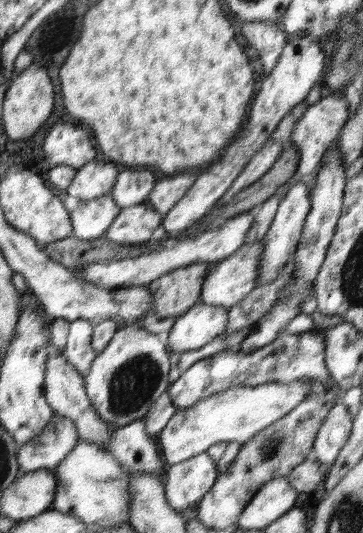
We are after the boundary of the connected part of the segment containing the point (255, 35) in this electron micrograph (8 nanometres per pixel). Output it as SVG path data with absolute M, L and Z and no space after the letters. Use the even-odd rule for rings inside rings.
M242 20L240 35L245 43L258 50L264 74L270 74L288 41L282 25L261 20Z

